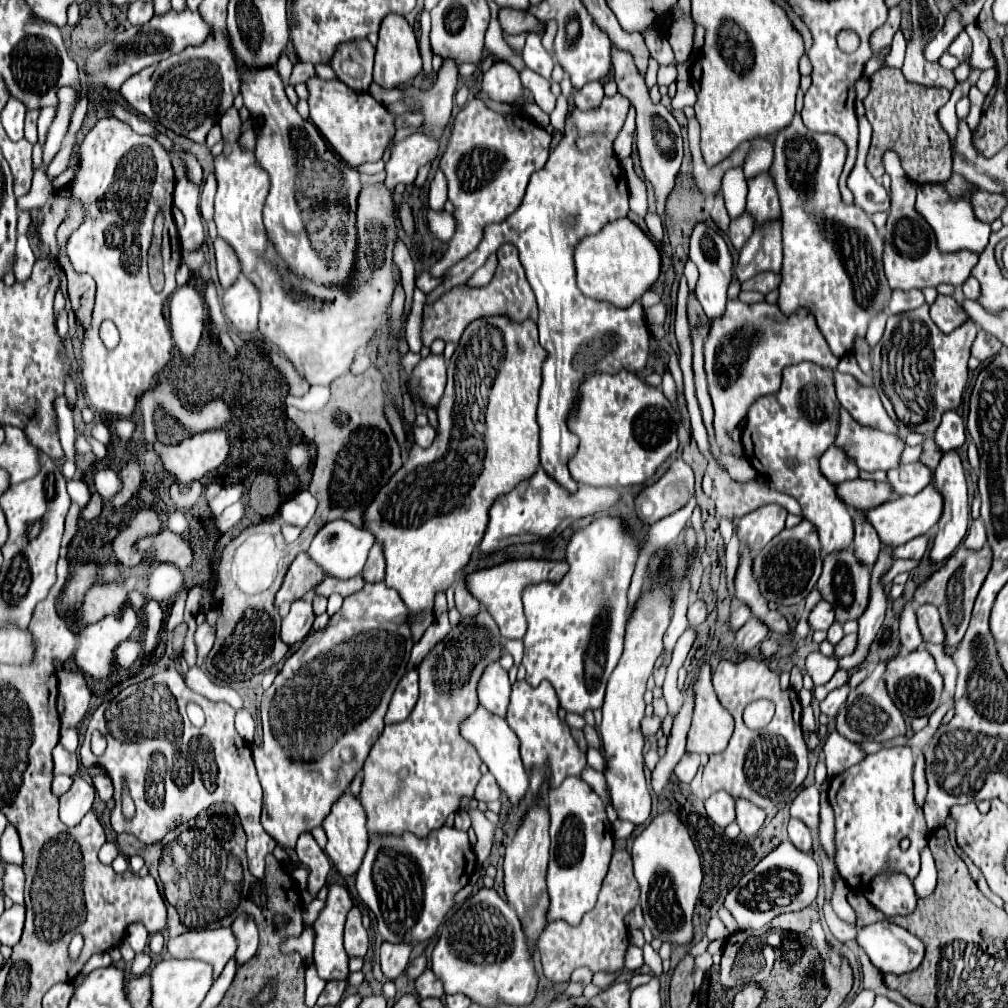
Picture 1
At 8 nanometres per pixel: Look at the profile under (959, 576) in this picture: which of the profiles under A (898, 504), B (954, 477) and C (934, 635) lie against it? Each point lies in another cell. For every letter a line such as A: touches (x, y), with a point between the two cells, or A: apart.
A: apart
B: touches (953, 552)
C: touches (939, 617)

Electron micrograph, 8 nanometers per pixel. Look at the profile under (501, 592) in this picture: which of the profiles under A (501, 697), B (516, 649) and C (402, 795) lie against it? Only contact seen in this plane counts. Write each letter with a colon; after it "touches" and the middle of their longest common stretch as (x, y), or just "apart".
A: apart
B: touches (512, 638)
C: touches (493, 619)

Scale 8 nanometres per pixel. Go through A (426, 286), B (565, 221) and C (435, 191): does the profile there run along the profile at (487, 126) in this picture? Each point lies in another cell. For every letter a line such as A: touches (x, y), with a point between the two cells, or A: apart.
A: touches (432, 275)
B: touches (502, 221)
C: touches (447, 182)

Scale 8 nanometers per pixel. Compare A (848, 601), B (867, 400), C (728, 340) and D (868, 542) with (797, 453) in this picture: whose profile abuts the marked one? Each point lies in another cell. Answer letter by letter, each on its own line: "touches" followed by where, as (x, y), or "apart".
A: touches (837, 552)
B: touches (834, 389)
C: touches (782, 380)
D: touches (853, 528)

